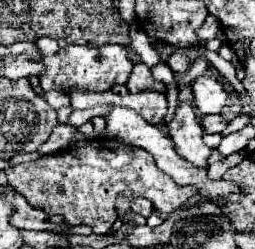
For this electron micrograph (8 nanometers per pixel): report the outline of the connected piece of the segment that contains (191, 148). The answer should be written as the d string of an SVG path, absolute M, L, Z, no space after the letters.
M179 102L175 116L165 124L167 134L173 140L177 152L191 164L199 168L207 168L207 158L211 148L207 148L201 140L203 128L197 122L197 114L191 102Z

